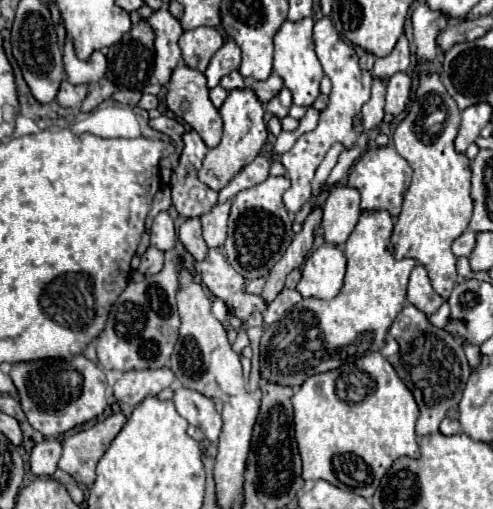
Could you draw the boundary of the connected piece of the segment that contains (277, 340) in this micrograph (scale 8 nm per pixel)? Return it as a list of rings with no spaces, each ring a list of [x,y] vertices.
[[[382,210],[382,212],[362,212],[362,216],[360,216],[360,220],[358,220],[358,224],[356,224],[356,228],[354,228],[354,232],[352,232],[350,238],[348,238],[348,244],[344,246],[344,256],[346,256],[346,262],[348,262],[348,264],[346,264],[346,278],[344,278],[342,292],[340,292],[336,298],[332,298],[332,300],[304,298],[302,302],[298,302],[296,306],[292,306],[292,310],[288,310],[288,314],[284,314],[284,318],[278,322],[278,326],[276,326],[276,322],[274,322],[272,326],[264,326],[264,336],[262,336],[262,342],[260,342],[260,374],[262,374],[264,380],[268,380],[268,382],[272,382],[272,384],[280,384],[280,386],[290,386],[290,388],[302,386],[302,382],[304,382],[306,378],[314,376],[314,374],[328,372],[328,370],[336,370],[336,368],[340,368],[342,364],[354,362],[354,360],[358,360],[358,358],[362,358],[362,356],[366,356],[366,354],[372,354],[372,352],[378,352],[380,348],[384,348],[384,344],[386,344],[386,340],[384,340],[384,338],[386,338],[386,332],[390,330],[396,314],[404,308],[408,276],[410,276],[412,268],[416,266],[414,260],[408,260],[408,258],[396,260],[396,258],[392,256],[392,252],[390,252],[390,236],[392,236],[392,218],[390,218],[388,212],[384,212],[384,210]]]

